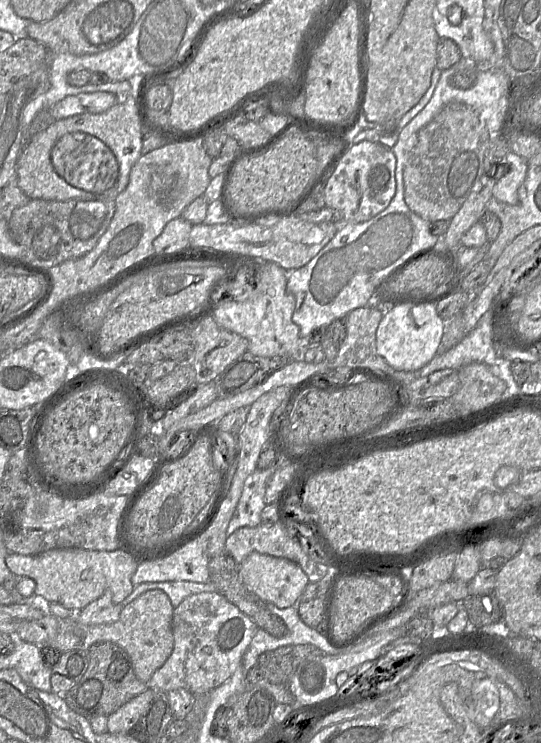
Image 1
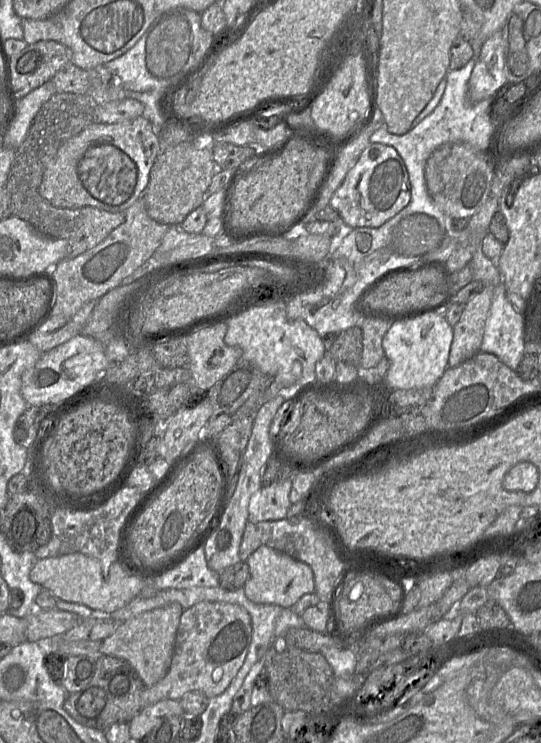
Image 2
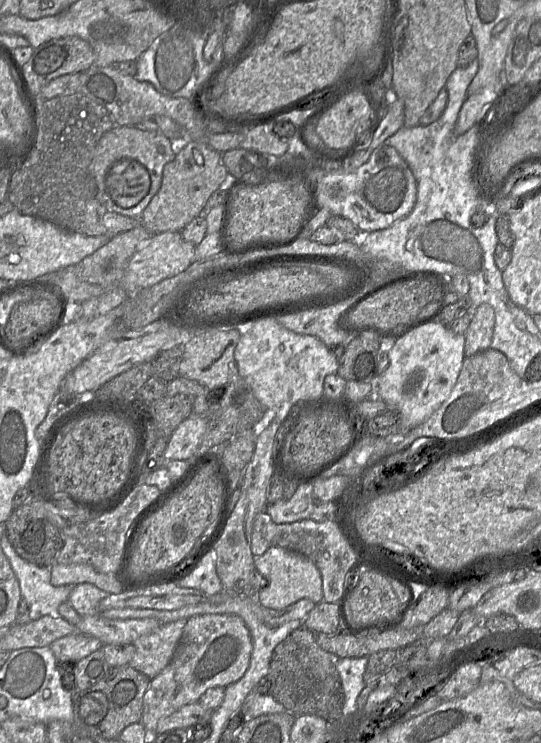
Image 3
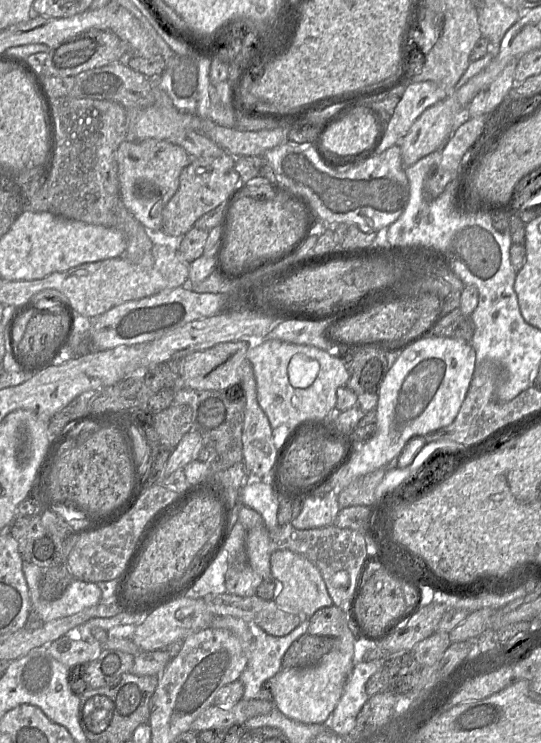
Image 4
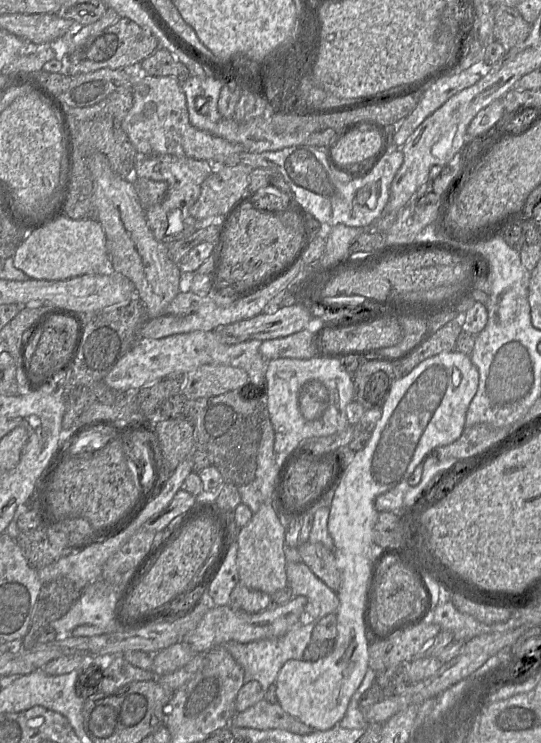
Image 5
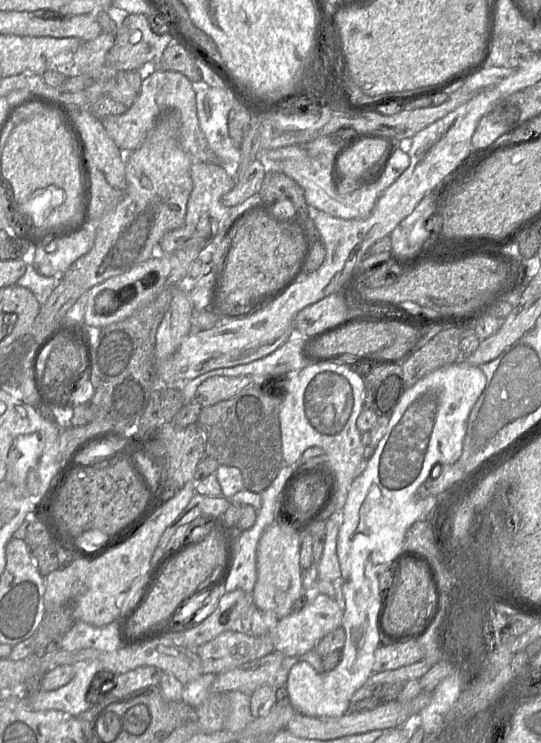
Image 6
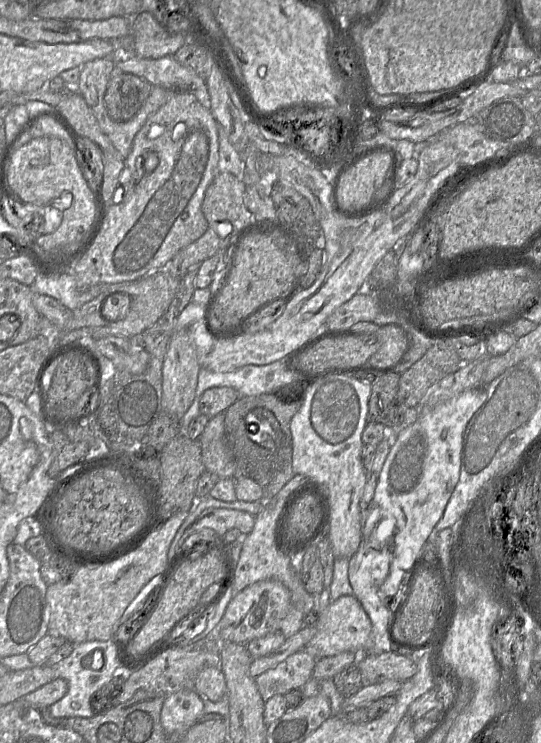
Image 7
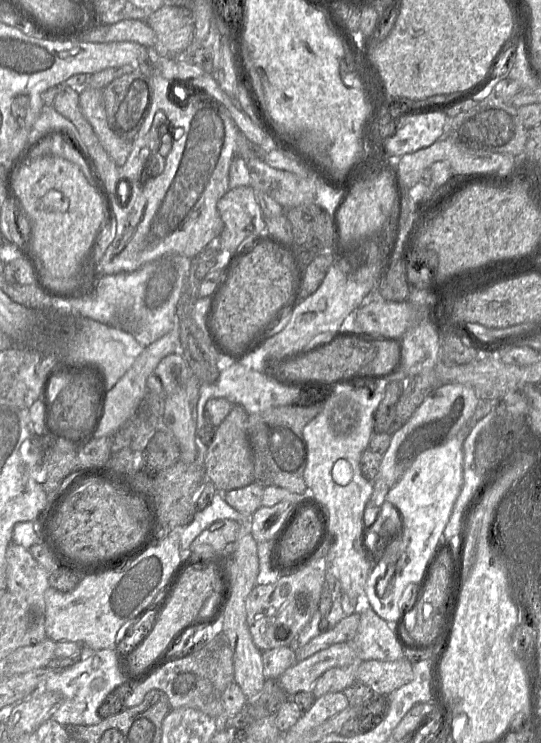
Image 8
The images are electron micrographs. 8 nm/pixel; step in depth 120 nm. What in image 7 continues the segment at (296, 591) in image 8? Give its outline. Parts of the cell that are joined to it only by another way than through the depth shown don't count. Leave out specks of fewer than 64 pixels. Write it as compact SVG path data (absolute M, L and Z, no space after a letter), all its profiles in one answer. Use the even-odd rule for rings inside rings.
M260 581L232 596L219 624L208 635L213 635L219 641L246 645L254 639L279 631L281 621L288 615L290 609L290 592L280 581Z

